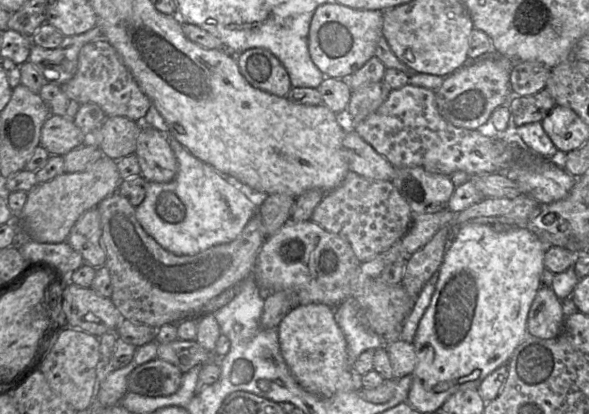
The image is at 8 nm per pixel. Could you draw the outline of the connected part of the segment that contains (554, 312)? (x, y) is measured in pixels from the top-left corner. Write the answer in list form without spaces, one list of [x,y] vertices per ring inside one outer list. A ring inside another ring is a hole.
[[[550,287],[540,288],[528,312],[528,334],[541,339],[555,338],[561,333],[564,320],[561,300]]]

